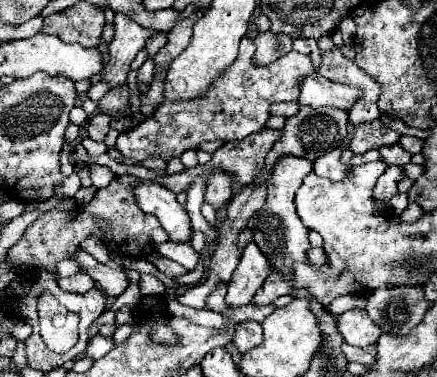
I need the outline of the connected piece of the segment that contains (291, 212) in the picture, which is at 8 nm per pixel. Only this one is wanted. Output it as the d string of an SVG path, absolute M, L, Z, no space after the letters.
M283 157L283 159L273 167L271 179L267 181L267 201L265 201L265 205L253 215L253 219L255 219L253 241L255 241L255 245L263 251L263 255L267 255L267 261L271 263L271 271L279 271L279 273L283 273L283 275L289 275L295 261L305 261L305 263L309 263L309 259L307 259L307 251L311 249L309 239L307 239L307 237L309 237L309 229L301 223L301 219L299 219L297 211L295 211L293 199L295 199L295 191L297 191L297 189L301 187L301 183L303 183L303 177L305 177L307 173L311 173L311 171L313 171L313 161L301 159L301 157Z

